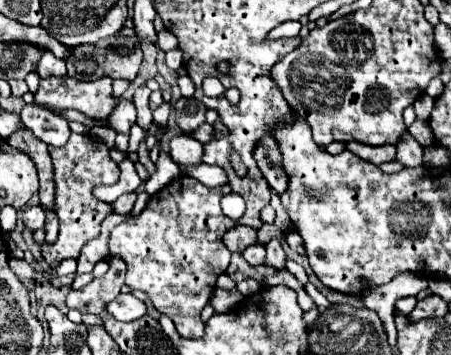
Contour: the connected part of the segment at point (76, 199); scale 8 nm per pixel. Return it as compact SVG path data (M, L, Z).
M72 133L64 147L50 147L50 157L54 163L54 181L56 181L56 215L60 219L60 235L54 245L44 245L42 255L50 267L58 267L64 259L78 259L84 243L100 235L100 223L112 207L98 201L92 195L96 185L112 185L118 181L118 165L110 159L108 147L88 135Z

